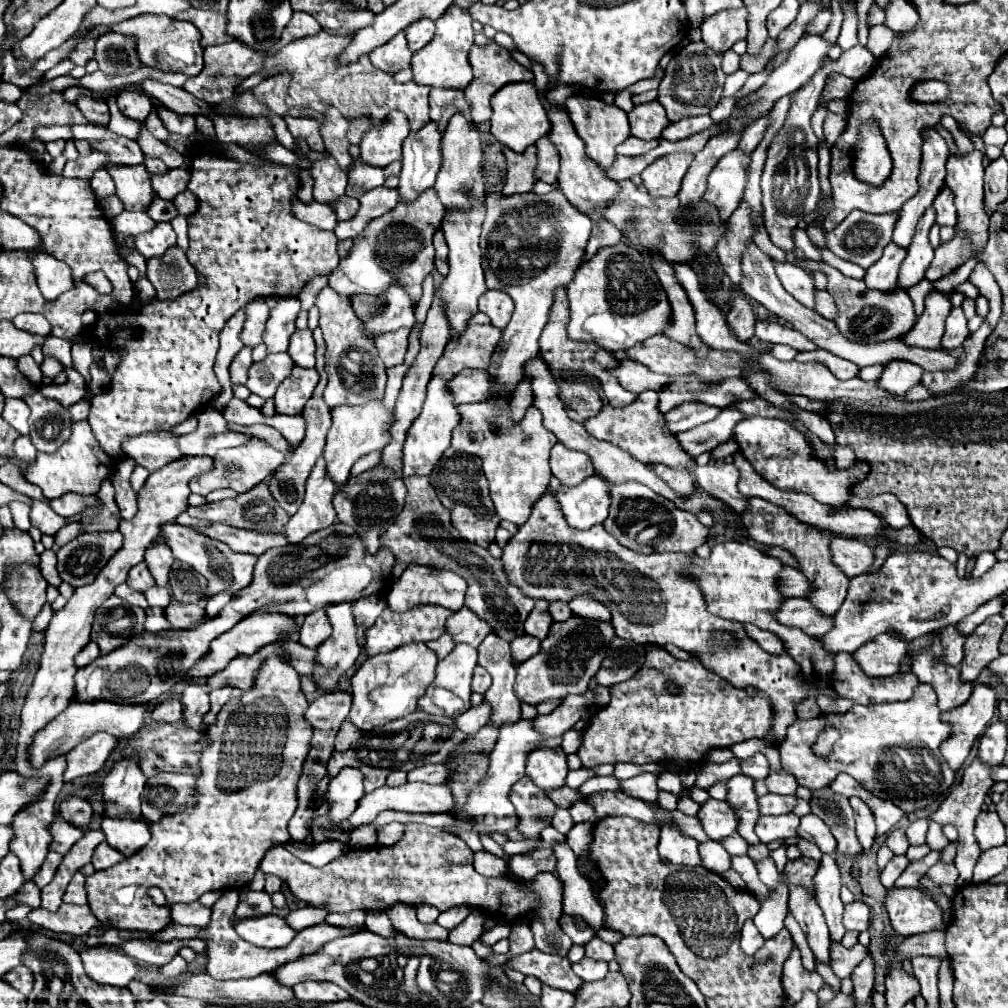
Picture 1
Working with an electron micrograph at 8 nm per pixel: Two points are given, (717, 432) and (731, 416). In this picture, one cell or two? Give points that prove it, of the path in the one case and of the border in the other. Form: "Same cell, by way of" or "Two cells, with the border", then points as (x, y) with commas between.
Same cell, by way of (725, 425)

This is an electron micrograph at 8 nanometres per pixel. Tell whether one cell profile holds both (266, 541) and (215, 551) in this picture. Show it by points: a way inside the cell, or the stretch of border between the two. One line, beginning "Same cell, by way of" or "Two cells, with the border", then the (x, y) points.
Two cells, with the border (192, 529), (204, 536), (208, 536), (208, 538), (223, 542), (229, 546), (232, 552), (253, 554), (257, 557)

